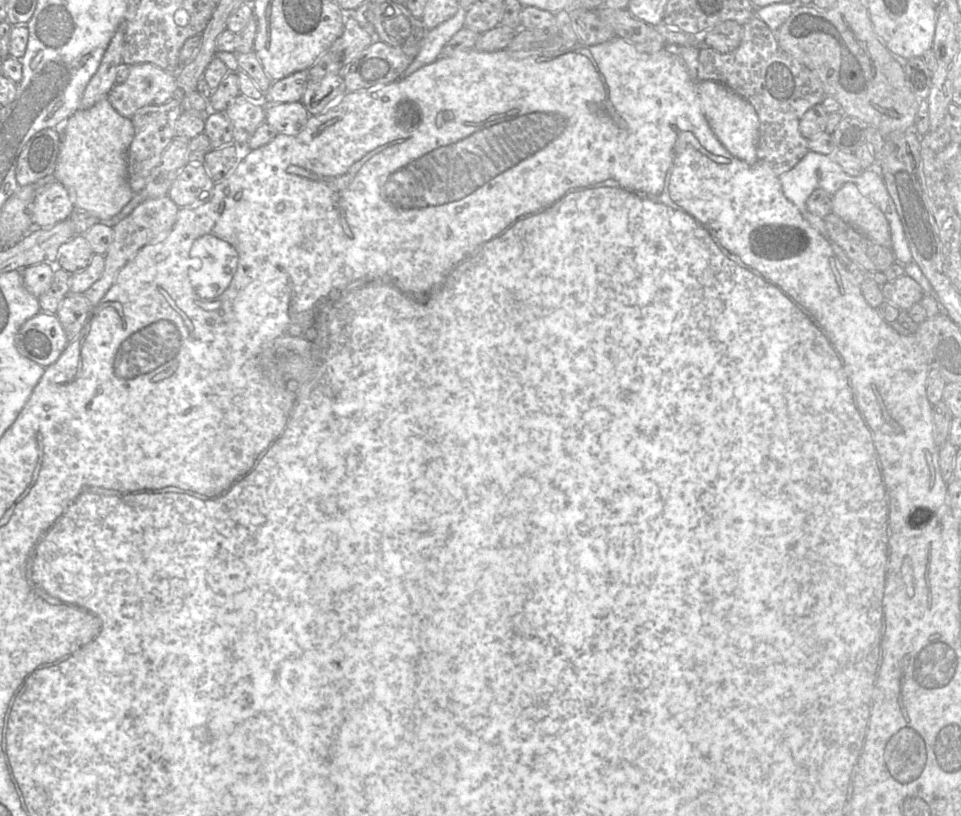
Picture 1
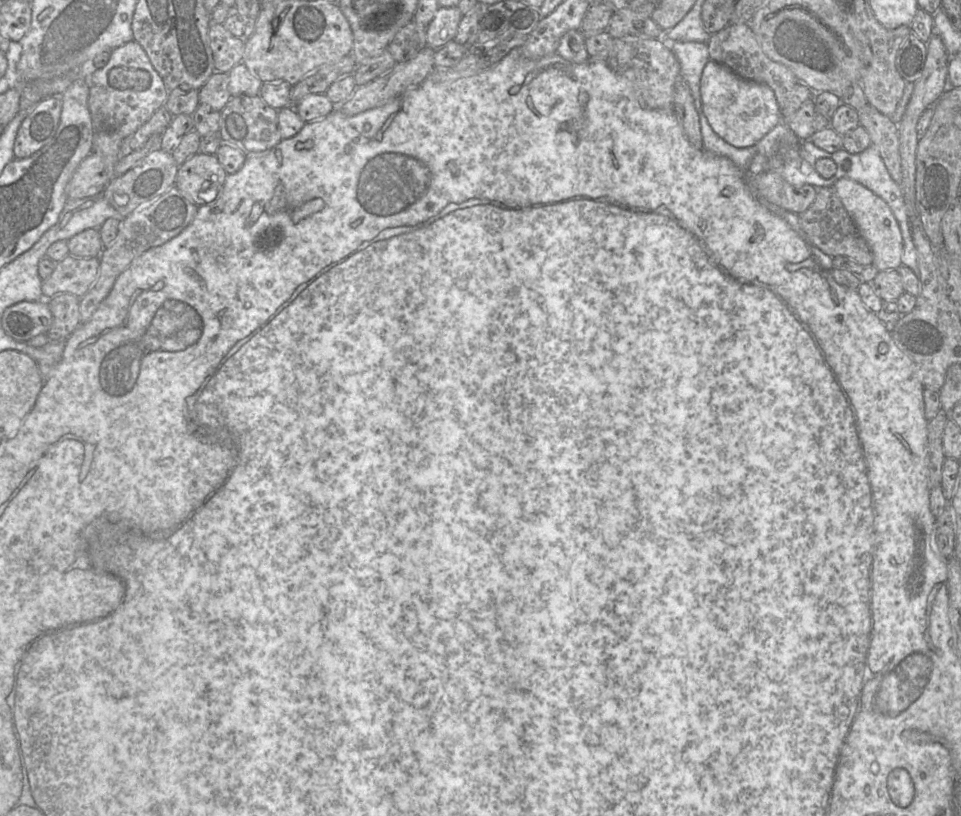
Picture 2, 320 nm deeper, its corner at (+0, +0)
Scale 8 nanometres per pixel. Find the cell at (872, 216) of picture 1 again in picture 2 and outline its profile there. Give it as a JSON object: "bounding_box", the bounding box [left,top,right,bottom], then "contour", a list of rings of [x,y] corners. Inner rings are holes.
{"bounding_box":[833,178,903,271],"contour":[[[849,178],[839,179],[833,188],[869,246],[873,254],[872,265],[879,271],[898,269],[902,265],[903,238],[889,205],[871,190]]]}

